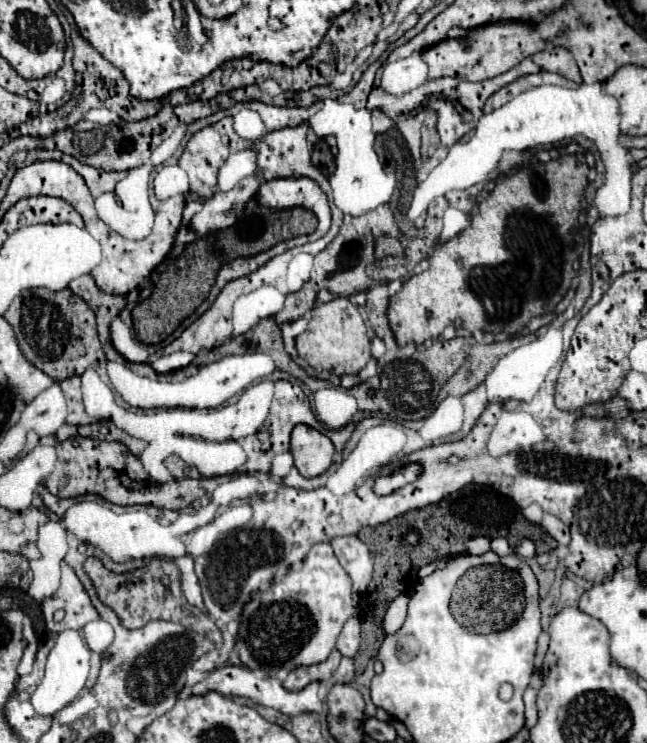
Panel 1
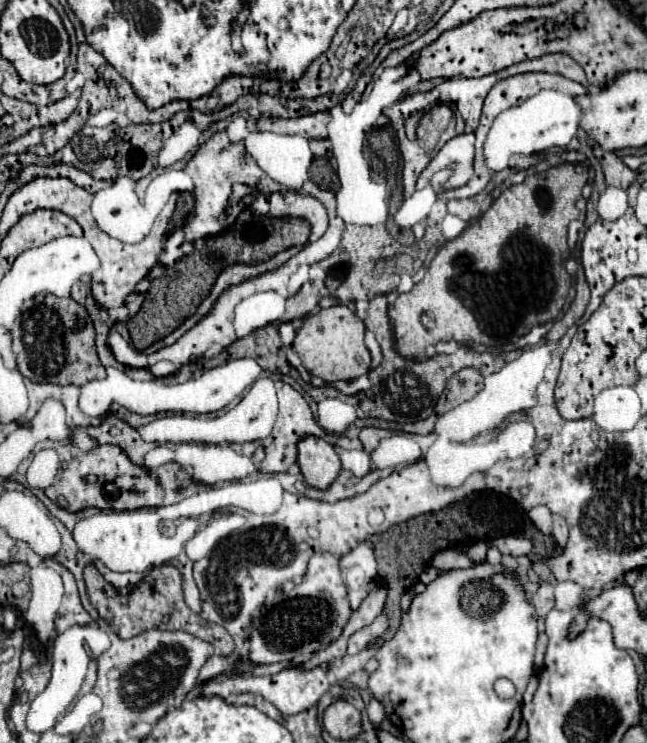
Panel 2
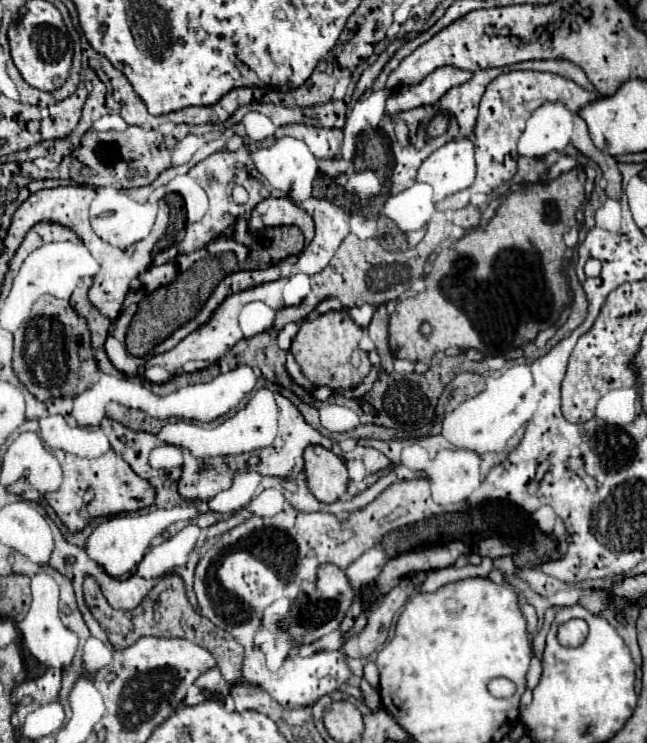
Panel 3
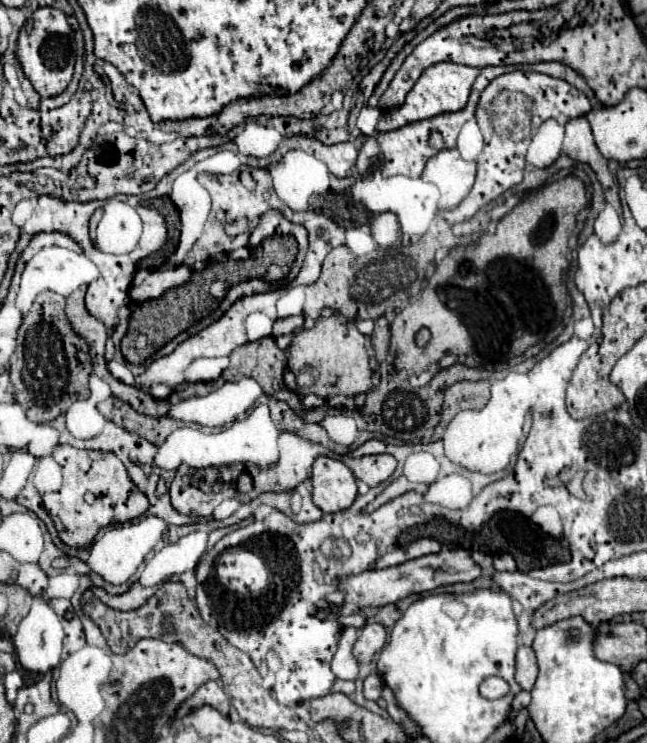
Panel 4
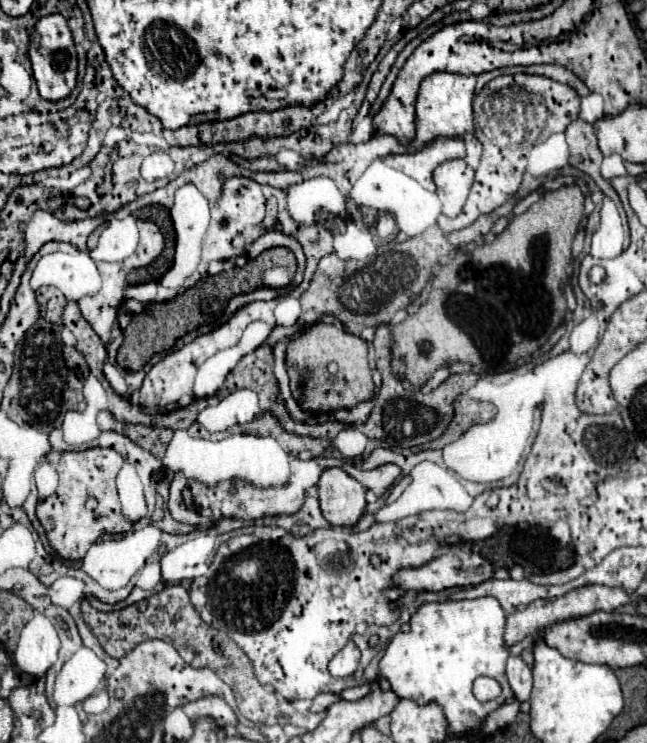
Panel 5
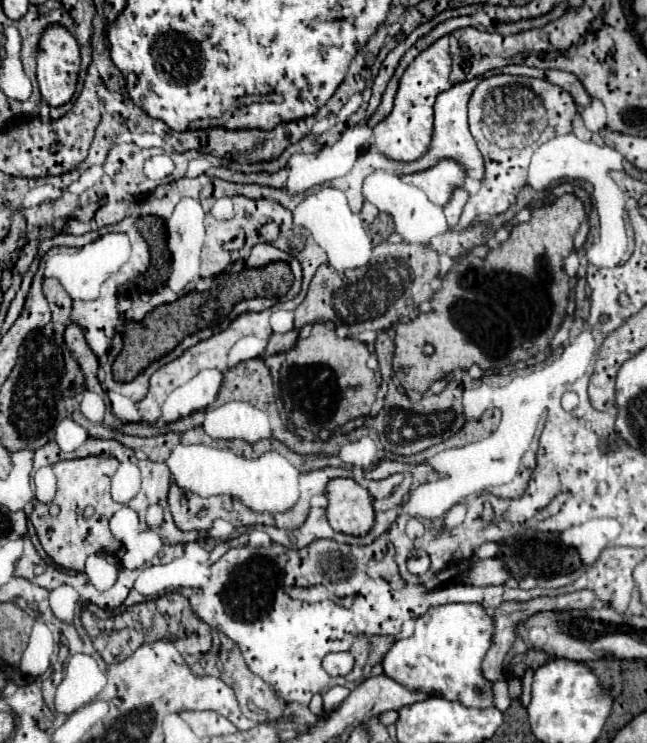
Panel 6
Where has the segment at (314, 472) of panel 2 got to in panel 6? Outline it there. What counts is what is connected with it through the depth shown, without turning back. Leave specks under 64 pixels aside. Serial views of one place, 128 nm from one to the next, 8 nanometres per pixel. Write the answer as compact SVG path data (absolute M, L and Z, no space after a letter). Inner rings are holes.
M336 478L326 490L330 526L350 536L366 536L374 524L372 496L352 478Z

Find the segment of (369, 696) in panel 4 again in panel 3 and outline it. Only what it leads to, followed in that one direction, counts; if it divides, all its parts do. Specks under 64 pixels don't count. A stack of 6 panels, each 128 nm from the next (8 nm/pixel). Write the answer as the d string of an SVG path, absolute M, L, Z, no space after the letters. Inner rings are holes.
M366 662L366 666L364 666L364 678L370 682L370 686L374 688L374 690L378 690L378 668L376 668L376 664L374 662Z

